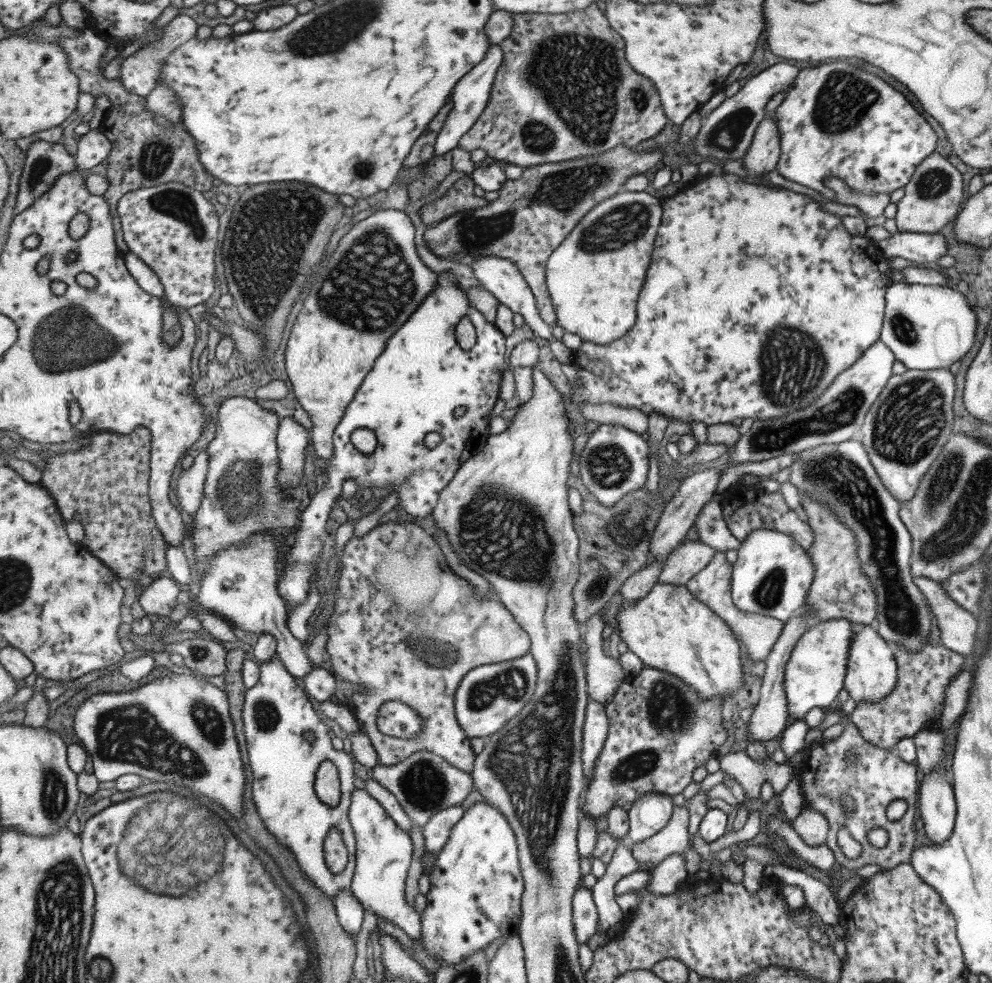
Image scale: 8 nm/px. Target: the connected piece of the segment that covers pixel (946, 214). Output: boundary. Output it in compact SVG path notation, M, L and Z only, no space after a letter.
M938 153L928 154L913 171L909 182L903 187L903 196L895 203L893 220L897 231L909 233L937 233L943 226L953 221L959 202L963 196L961 174Z

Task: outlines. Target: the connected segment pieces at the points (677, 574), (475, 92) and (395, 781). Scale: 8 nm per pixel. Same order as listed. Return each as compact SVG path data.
M683 540L667 555L667 560L662 564L656 582L684 585L711 560L715 553L714 548L700 540Z
M492 43L491 49L488 50L484 60L481 61L479 65L475 66L473 70L470 70L457 83L457 86L452 93L454 107L446 118L447 122L445 122L442 131L437 137L435 154L439 157L441 157L442 154L447 154L447 152L451 152L454 148L460 146L460 140L471 130L471 128L473 128L473 125L479 120L479 117L487 108L497 73L504 61L504 56L505 53L503 47Z
M428 750L417 752L396 766L379 764L372 770L372 775L387 790L395 794L412 820L423 827L436 812L449 805L460 805L475 789L471 773L451 765L442 756Z

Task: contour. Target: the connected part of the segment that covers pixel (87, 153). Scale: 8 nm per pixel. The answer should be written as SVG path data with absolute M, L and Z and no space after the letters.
M91 129L80 137L76 146L76 170L85 174L87 170L99 166L111 154L113 145L99 129Z

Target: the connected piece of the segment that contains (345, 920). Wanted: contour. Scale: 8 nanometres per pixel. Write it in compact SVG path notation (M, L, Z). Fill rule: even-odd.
M344 888L335 898L336 911L343 928L354 937L361 932L365 907L350 888Z

